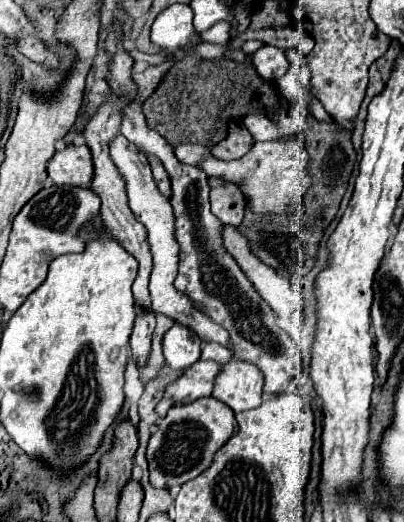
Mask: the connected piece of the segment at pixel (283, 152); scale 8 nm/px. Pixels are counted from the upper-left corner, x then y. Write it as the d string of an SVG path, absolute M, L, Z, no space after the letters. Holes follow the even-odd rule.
M291 139L291 141L267 141L267 143L255 143L247 155L243 155L239 161L219 161L211 155L209 149L203 145L179 145L175 149L175 155L179 161L187 165L195 165L197 161L203 163L203 169L207 177L219 177L225 183L233 183L241 189L241 193L249 199L251 211L257 215L291 215L301 211L301 197L307 193L311 185L311 173L309 173L309 155L303 141ZM269 175L275 175L275 185L269 185Z

